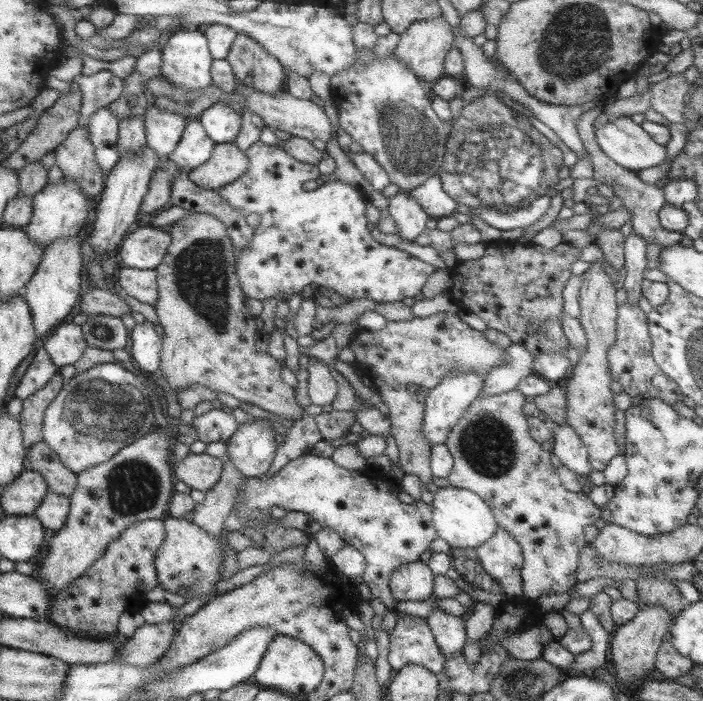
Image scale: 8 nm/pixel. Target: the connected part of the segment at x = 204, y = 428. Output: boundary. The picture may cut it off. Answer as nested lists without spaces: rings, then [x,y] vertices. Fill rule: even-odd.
[[[211,409],[199,417],[195,417],[193,425],[198,429],[199,440],[205,443],[227,443],[240,426],[230,411],[222,412],[222,410],[216,409]]]

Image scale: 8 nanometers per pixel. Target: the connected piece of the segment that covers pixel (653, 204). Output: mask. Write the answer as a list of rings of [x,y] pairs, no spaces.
[[[603,106],[594,107],[584,111],[584,114],[581,114],[576,119],[576,129],[592,161],[594,170],[594,176],[592,178],[612,186],[615,196],[622,198],[623,206],[631,212],[631,222],[635,232],[638,233],[642,239],[644,238],[648,245],[659,244],[666,247],[680,243],[682,238],[684,238],[684,234],[666,230],[659,221],[660,209],[667,204],[665,193],[655,187],[654,184],[649,185],[644,183],[640,180],[640,177],[638,177],[638,172],[635,175],[632,171],[620,166],[602,152],[602,148],[598,145],[595,136],[594,126],[594,121],[602,112]]]

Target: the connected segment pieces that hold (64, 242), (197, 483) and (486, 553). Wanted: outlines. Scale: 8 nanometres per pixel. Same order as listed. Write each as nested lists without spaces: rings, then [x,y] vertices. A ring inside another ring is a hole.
[[[80,234],[68,239],[58,239],[45,249],[39,269],[24,288],[23,297],[31,307],[36,332],[40,336],[48,334],[54,326],[58,326],[78,305],[80,298],[80,274],[82,274],[82,250],[80,250]]]
[[[188,453],[184,459],[175,459],[176,479],[193,490],[211,491],[223,475],[224,458],[212,457],[208,453]]]
[[[499,528],[494,538],[475,552],[484,570],[504,587],[508,598],[524,597],[522,546],[506,529]]]

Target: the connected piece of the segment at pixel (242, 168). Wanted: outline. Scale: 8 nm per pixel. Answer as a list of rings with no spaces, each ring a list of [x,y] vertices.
[[[233,143],[216,145],[210,159],[202,167],[187,171],[189,179],[200,188],[217,190],[247,172],[250,157]]]

